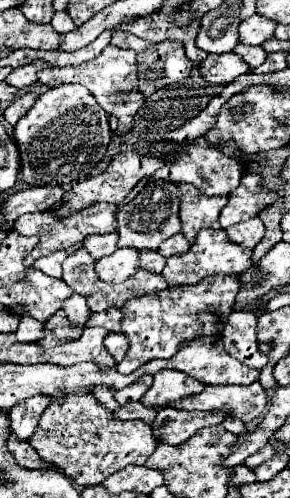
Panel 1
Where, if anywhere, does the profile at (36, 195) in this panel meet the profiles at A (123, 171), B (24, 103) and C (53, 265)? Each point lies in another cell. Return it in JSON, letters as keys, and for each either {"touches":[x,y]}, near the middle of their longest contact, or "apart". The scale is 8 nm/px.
{"A":{"touches":[61,200]},"B":"apart","C":"apart"}

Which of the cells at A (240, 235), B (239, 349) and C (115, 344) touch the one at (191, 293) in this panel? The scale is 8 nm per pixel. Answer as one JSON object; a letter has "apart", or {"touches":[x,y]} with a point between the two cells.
{"A":"apart","B":{"touches":[225,322]},"C":{"touches":[127,348]}}

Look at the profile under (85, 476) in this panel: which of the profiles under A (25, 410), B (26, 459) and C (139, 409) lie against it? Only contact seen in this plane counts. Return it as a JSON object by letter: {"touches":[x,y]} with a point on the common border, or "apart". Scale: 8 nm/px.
{"A":{"touches":[40,417]},"B":{"touches":[37,452]},"C":{"touches":[130,419]}}

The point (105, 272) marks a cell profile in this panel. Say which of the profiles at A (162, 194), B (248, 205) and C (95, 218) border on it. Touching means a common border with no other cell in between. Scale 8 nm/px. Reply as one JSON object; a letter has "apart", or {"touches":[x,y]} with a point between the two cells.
{"A":{"touches":[128,247]},"B":"apart","C":"apart"}

